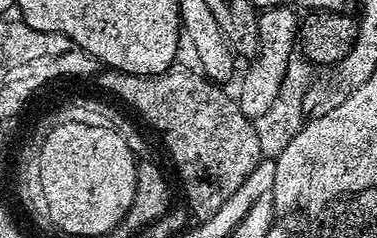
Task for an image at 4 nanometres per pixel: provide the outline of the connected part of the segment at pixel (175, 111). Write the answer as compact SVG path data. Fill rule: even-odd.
M109 68L103 69L101 73L97 75L98 82L107 90L110 94L115 94L122 102L127 102L156 133L162 137L162 142L166 145L166 150L170 153L170 158L174 161L174 166L178 169L178 178L182 181L182 190L186 193L186 199L184 199L185 205L188 207L191 215L195 214L195 219L205 220L211 218L211 216L217 212L220 208L220 204L224 204L224 200L228 200L228 196L232 196L236 192L236 188L242 186L242 181L249 176L249 174L257 168L259 162L263 161L263 156L260 150L260 139L257 135L257 128L255 123L251 119L245 118L240 112L237 101L233 97L230 98L225 94L221 85L215 84L210 81L209 78L203 76L201 73L195 72L193 74L190 70L178 70L179 68L171 68L164 71L162 74L125 74L123 70L111 70Z

